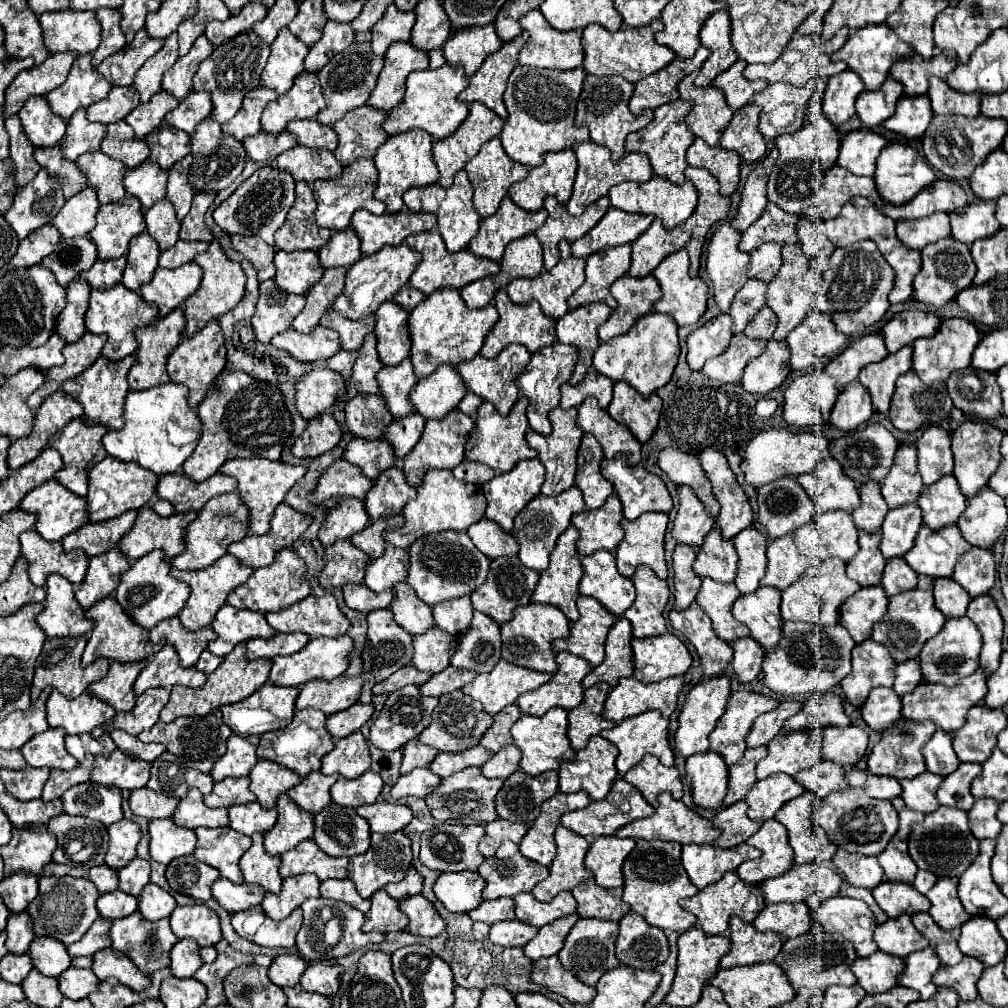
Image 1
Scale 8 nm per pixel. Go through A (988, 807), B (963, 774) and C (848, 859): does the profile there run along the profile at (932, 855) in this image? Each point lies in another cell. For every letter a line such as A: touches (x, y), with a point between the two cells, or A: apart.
A: touches (969, 827)
B: touches (954, 807)
C: apart

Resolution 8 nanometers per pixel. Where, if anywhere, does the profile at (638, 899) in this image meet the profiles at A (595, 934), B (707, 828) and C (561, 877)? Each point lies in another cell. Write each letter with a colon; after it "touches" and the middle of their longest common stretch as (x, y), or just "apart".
A: apart
B: touches (658, 839)
C: apart

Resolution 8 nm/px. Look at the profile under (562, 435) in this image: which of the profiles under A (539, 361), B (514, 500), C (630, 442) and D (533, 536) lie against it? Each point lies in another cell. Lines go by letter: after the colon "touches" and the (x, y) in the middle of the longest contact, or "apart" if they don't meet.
A: touches (549, 420)
B: touches (544, 474)
C: touches (577, 423)
D: touches (557, 494)

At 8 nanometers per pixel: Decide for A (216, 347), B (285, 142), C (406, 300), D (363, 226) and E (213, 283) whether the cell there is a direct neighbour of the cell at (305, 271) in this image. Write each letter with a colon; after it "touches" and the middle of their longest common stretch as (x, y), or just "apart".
A: apart
B: apart
C: apart
D: apart
E: apart

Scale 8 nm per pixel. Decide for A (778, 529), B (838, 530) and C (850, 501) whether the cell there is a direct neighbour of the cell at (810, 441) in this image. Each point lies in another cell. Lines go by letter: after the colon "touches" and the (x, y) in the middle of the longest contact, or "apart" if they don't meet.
A: touches (775, 479)
B: apart
C: touches (810, 470)

